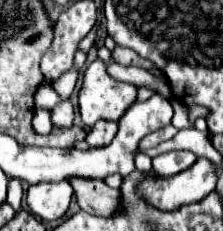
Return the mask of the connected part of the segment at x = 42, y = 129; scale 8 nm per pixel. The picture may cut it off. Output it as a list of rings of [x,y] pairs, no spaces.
[[[37,108],[35,110],[35,118],[33,118],[33,128],[39,132],[39,134],[47,134],[53,124],[51,124],[51,110],[45,110],[45,108]]]

